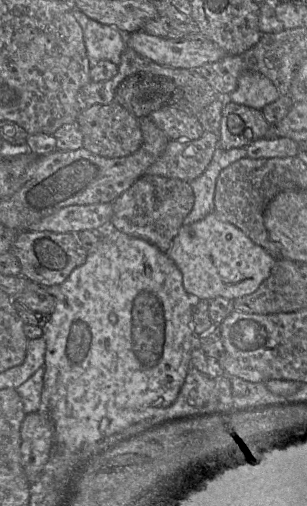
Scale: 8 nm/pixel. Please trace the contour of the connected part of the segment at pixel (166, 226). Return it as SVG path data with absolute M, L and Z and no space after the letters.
M144 174L112 203L111 224L114 229L144 239L167 253L193 204L194 193L189 181Z

